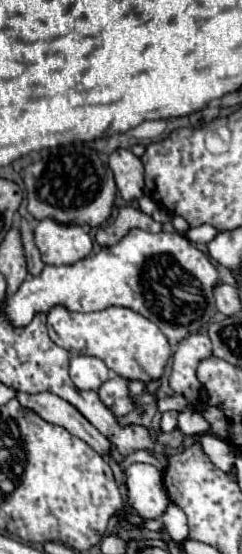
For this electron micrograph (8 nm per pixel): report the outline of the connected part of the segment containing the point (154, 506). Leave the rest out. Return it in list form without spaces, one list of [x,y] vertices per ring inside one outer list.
[[[131,463],[125,477],[127,503],[115,513],[119,525],[121,521],[127,521],[127,515],[139,515],[143,521],[161,519],[161,515],[173,503],[163,485],[163,471],[147,463]]]

